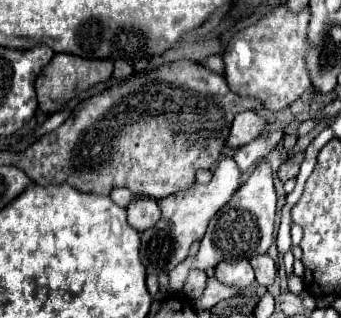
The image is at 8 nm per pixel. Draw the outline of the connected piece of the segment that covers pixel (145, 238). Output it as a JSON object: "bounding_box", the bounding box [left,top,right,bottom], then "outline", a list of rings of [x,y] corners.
{"bounding_box":[140,157,242,275],"outline":[[[224,157],[212,175],[212,181],[208,185],[194,183],[188,189],[182,189],[174,195],[168,195],[158,201],[158,207],[162,211],[160,221],[142,233],[142,247],[140,247],[140,261],[146,267],[146,273],[160,275],[172,271],[178,263],[182,263],[188,257],[188,249],[192,241],[200,239],[206,233],[208,221],[216,215],[220,207],[224,207],[230,199],[230,195],[240,187],[242,173],[232,157]]]}

